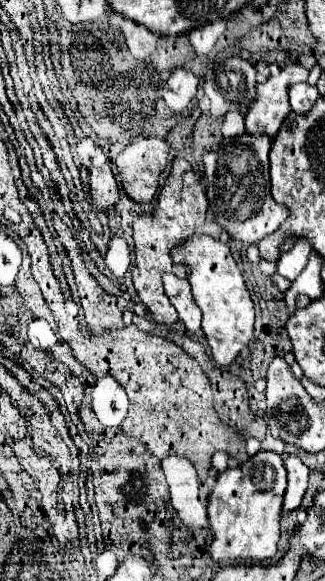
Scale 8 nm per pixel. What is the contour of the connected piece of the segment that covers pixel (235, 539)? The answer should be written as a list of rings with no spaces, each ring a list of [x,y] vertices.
[[[259,451],[249,461],[225,469],[217,477],[217,485],[209,495],[207,517],[213,541],[207,553],[217,559],[269,559],[277,553],[279,521],[283,495],[287,491],[287,469],[283,459],[273,451]]]

